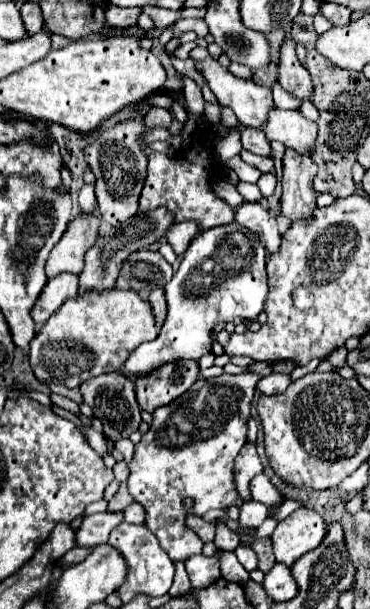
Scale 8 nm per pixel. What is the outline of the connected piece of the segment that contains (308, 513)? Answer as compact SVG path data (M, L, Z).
M299 508L299 526L277 526L271 534L277 562L293 566L297 558L321 544L325 532L327 524L315 510Z

